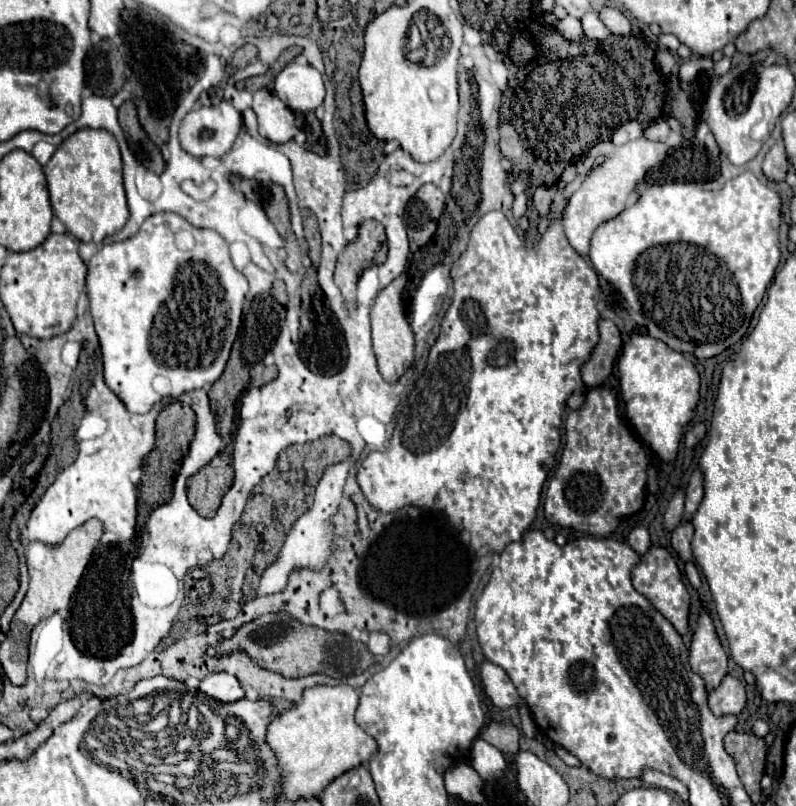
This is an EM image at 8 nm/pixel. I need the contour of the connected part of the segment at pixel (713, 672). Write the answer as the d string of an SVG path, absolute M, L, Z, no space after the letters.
M701 610L697 630L689 648L689 666L705 680L707 692L713 692L727 676L727 654L715 632L711 616Z

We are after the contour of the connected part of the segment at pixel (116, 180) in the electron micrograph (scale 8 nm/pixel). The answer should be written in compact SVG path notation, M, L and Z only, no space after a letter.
M81 128L65 138L45 166L45 178L53 212L75 238L101 244L105 236L113 236L125 226L129 210L123 190L121 154L111 132Z

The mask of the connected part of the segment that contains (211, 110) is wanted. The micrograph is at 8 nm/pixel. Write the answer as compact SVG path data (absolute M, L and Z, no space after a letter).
M223 100L217 106L201 106L197 110L191 110L181 122L179 142L181 142L181 148L195 158L203 158L203 156L221 158L223 154L227 154L231 150L239 130L241 130L239 110L235 110L235 106L231 102Z

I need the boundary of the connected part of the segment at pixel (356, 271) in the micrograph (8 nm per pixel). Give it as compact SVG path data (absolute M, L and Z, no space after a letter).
M365 220L359 226L357 240L347 244L339 254L335 268L335 284L339 286L349 306L355 304L355 284L359 280L359 274L371 264L381 264L387 256L387 238L383 232L385 228L381 222Z

